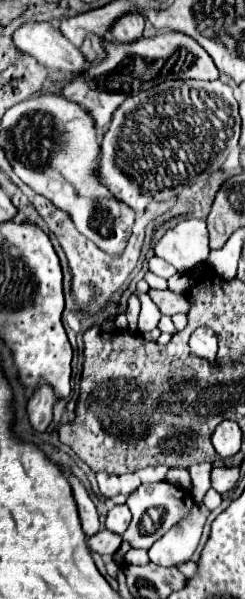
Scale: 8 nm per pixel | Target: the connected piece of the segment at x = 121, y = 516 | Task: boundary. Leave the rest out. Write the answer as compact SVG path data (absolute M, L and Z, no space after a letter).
M114 505L114 507L108 511L108 517L106 517L106 529L108 529L108 531L122 535L124 529L128 527L128 523L130 523L128 505Z

